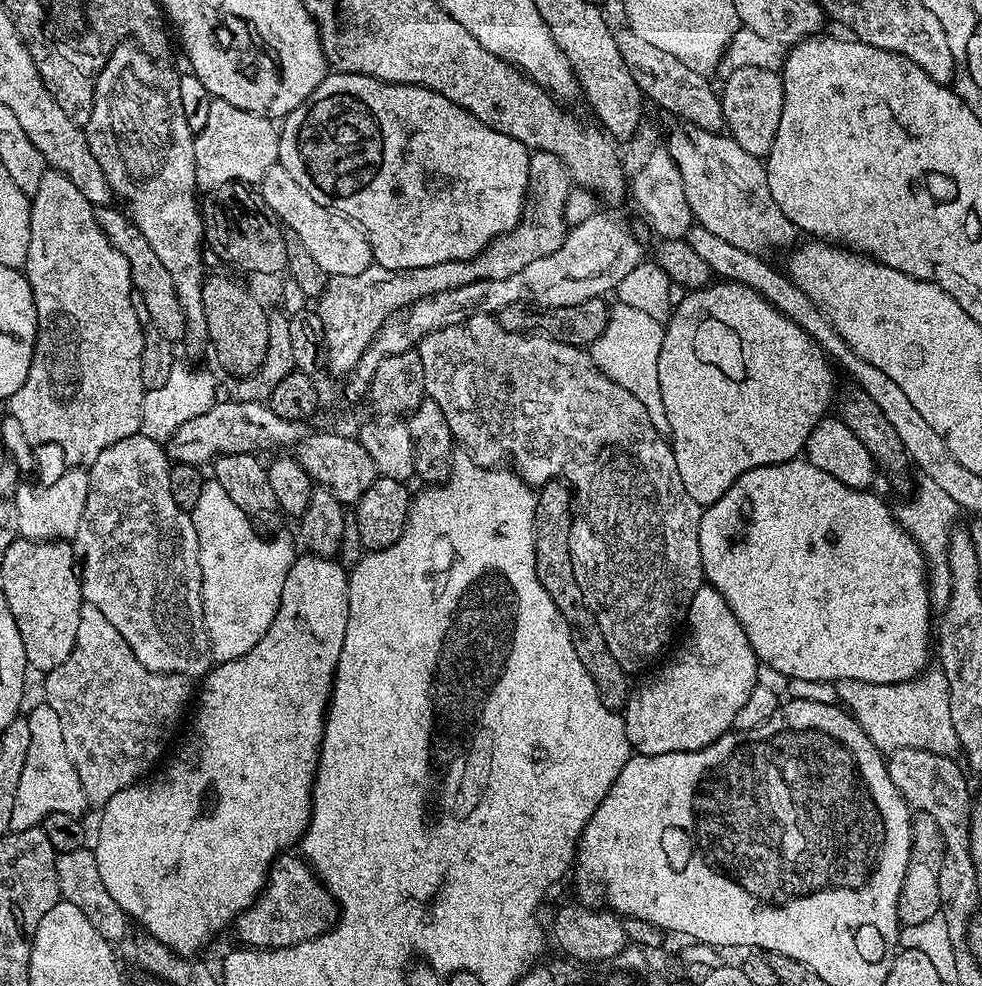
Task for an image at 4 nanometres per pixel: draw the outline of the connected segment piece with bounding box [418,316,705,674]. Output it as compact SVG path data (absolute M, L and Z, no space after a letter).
M475 316L458 322L458 326L446 326L437 332L426 334L418 345L418 351L422 358L422 374L426 374L424 390L427 399L438 402L442 414L446 414L446 423L452 431L453 441L467 451L475 464L481 464L484 468L495 468L508 462L504 460L512 459L511 467L516 475L530 486L543 486L552 480L561 480L569 489L574 490L575 515L572 517L570 530L570 562L574 562L574 578L578 578L585 600L604 600L604 605L598 608L600 625L606 634L606 646L610 646L610 654L618 658L618 666L622 666L629 674L635 674L642 671L647 664L655 665L665 655L664 647L675 638L676 627L679 624L681 627L687 621L690 602L705 583L705 579L698 542L702 506L694 502L690 494L686 494L686 486L682 486L682 477L678 475L678 462L674 462L672 445L656 429L654 422L650 422L646 406L642 406L642 402L638 402L638 398L634 398L630 390L618 386L618 382L602 374L585 349L558 342L543 334L511 332L500 325L496 316Z

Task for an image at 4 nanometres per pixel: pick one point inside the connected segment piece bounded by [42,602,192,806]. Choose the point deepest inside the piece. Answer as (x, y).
(117, 716)

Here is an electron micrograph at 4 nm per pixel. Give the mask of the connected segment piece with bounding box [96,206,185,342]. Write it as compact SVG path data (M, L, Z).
M112 207L96 208L98 226L102 226L102 234L106 234L106 238L110 238L114 250L118 250L128 259L132 287L146 316L146 311L148 311L147 319L154 326L158 326L158 330L162 330L162 334L167 340L179 341L179 336L185 335L184 315L182 306L178 302L178 294L174 290L174 278L170 278L170 270L166 270L166 266L162 266L162 261L158 259L158 254L154 254L150 242L146 242L146 238L142 238L142 230L138 230L138 226L134 226L134 222L129 220L119 207L116 207L117 209Z

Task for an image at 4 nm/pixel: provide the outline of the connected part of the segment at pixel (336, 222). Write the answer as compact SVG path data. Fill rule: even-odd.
M279 162L266 170L266 174L258 181L258 191L266 206L274 210L281 225L287 231L298 234L302 246L310 250L314 262L318 262L318 266L322 266L322 270L326 270L329 276L362 274L362 270L373 267L370 242L364 231L347 216L322 206L322 202L314 202L314 198L310 198L310 194L306 194L306 190L302 190L302 186L298 186L290 174L286 174Z

